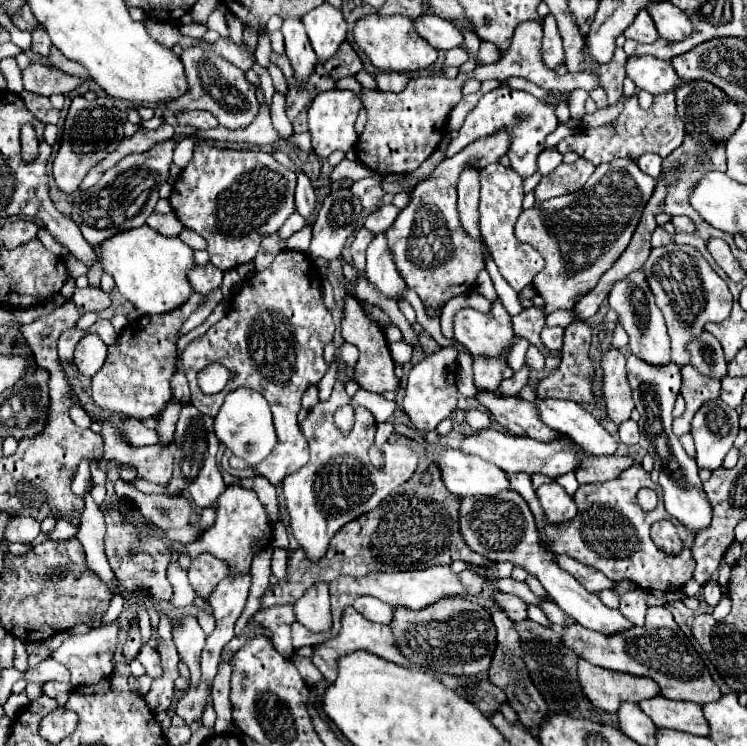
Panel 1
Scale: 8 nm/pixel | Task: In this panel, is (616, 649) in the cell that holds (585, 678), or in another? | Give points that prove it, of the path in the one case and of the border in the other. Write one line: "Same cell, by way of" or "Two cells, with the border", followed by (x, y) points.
Two cells, with the border (579, 658), (583, 658), (590, 664), (600, 668), (651, 678), (658, 684), (659, 693)

